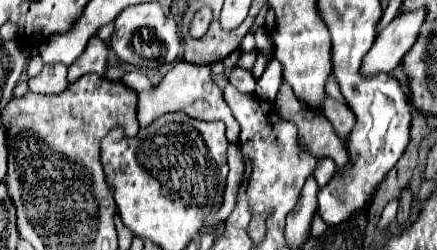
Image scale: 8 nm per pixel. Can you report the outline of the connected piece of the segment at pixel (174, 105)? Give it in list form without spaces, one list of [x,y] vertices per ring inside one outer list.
[[[178,60],[172,66],[172,70],[152,88],[152,92],[142,92],[138,98],[140,98],[140,102],[138,102],[140,128],[146,128],[148,124],[152,124],[162,114],[184,112],[184,114],[198,118],[198,120],[222,120],[226,124],[228,142],[238,144],[240,126],[236,124],[236,118],[232,116],[232,112],[224,100],[222,90],[212,80],[210,66],[196,66],[196,64],[188,64],[186,60]]]

